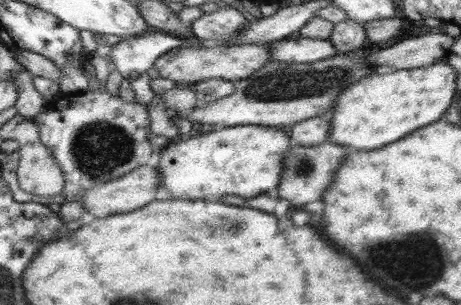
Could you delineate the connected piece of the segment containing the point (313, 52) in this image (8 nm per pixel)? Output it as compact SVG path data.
M283 38L270 42L270 61L283 63L313 63L334 56L336 51L327 39Z

